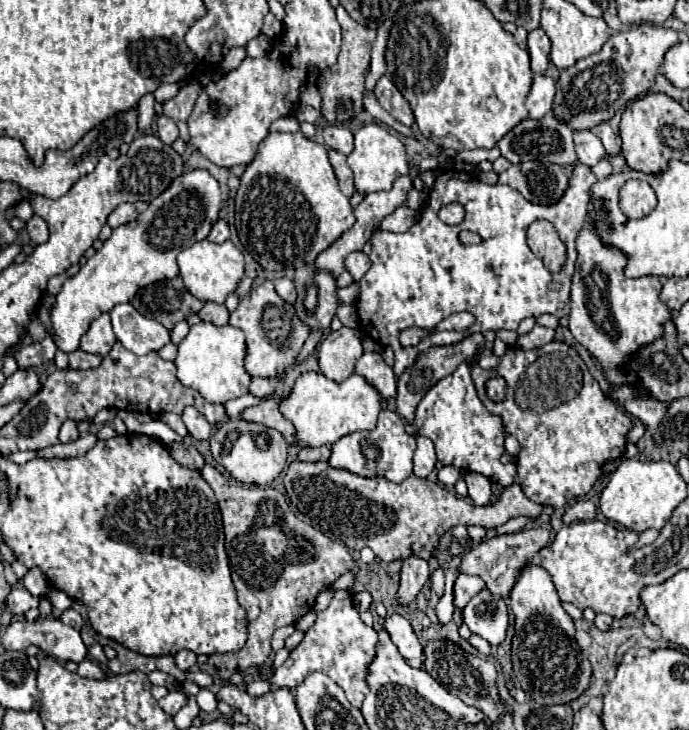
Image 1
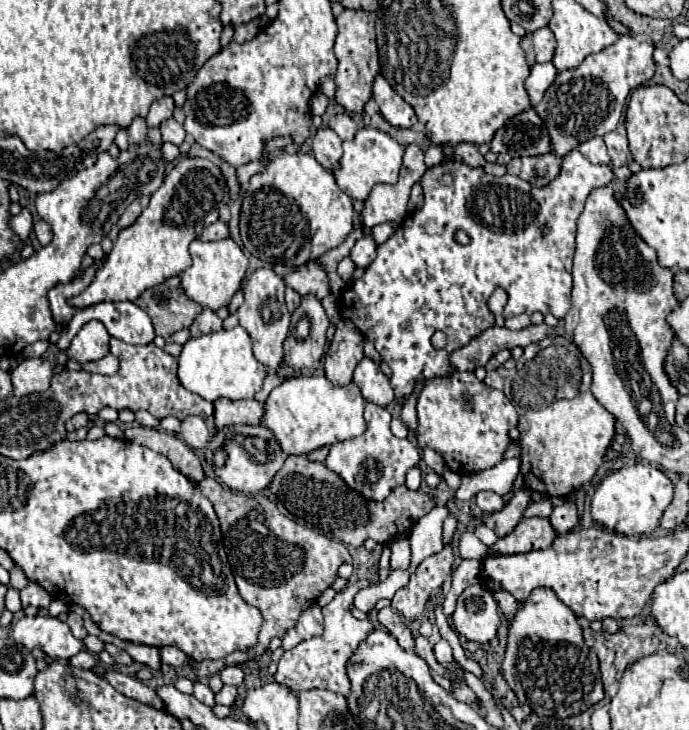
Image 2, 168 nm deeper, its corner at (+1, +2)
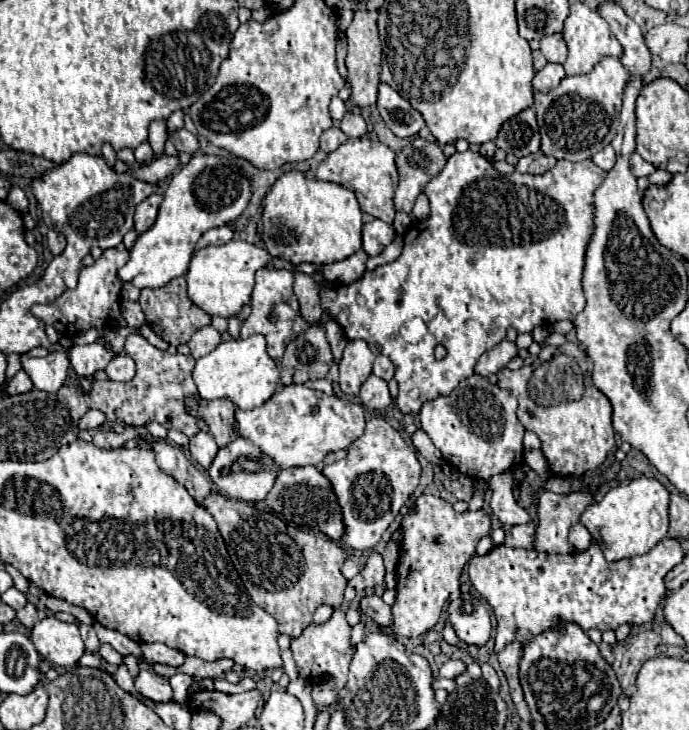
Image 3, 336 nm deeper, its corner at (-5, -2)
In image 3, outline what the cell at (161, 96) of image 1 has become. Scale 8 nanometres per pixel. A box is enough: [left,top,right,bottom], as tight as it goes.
[149,119,167,155]

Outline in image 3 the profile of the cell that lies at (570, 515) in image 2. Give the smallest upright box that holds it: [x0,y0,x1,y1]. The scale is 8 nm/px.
[569,523,591,551]

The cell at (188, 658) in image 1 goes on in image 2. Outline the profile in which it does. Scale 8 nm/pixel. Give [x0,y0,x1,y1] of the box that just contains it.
[159,645,189,667]

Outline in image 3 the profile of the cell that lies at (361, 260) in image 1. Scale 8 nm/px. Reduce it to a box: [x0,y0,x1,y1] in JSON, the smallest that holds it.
[363,219,395,257]

